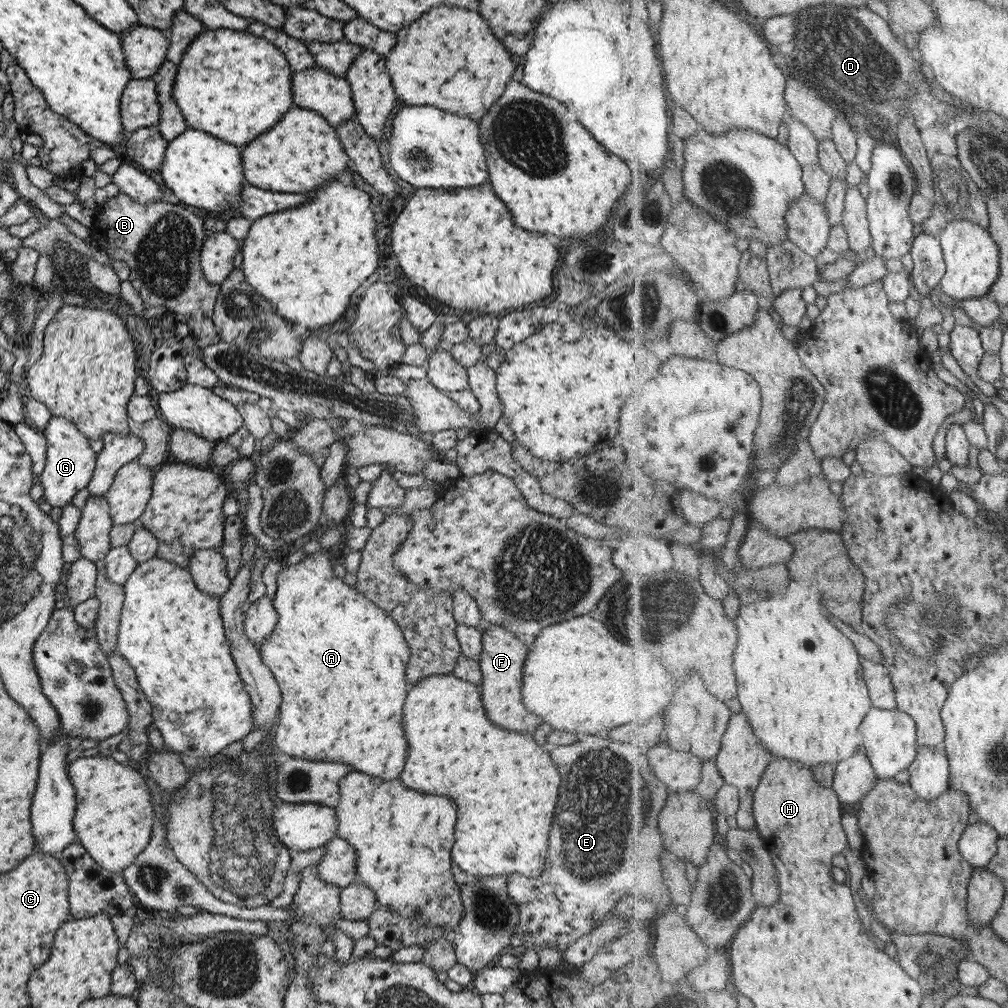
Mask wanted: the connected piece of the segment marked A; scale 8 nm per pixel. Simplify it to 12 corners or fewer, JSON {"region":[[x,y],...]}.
{"region":[[333,573],[276,576],[257,648],[273,744],[381,780],[408,751],[410,648]]}

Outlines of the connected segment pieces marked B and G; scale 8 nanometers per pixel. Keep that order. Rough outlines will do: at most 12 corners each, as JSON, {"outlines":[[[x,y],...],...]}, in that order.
{"outlines":[[[119,192],[93,244],[128,266],[144,309],[164,306],[197,348],[220,340],[202,218]],[[71,419],[41,434],[41,498],[63,510],[86,488],[96,453]]]}

